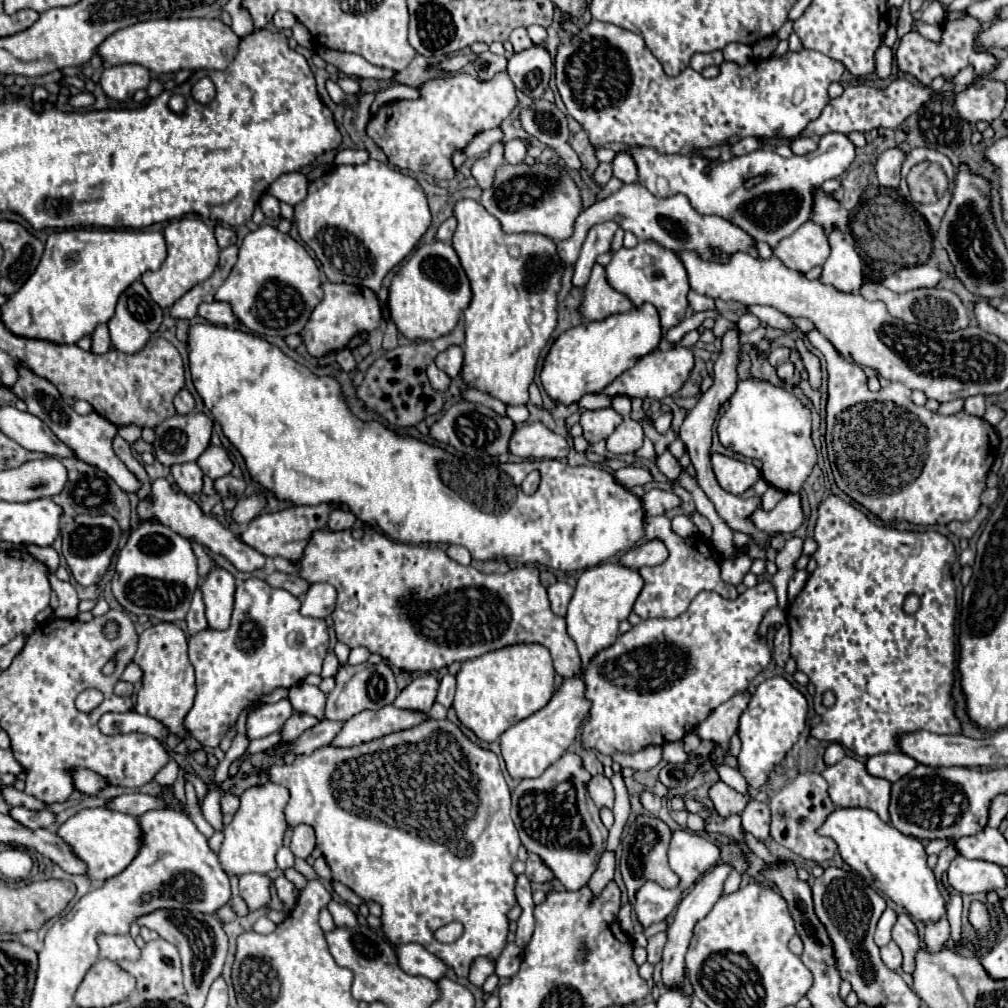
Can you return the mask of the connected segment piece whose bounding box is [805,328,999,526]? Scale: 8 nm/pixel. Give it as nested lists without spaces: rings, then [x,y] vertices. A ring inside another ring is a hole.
[[[809,330],[805,338],[811,342],[811,346],[823,352],[827,360],[827,450],[837,486],[841,486],[841,490],[855,502],[859,502],[861,494],[859,504],[879,516],[883,522],[903,520],[917,526],[935,526],[949,524],[951,520],[971,520],[979,510],[979,496],[981,490],[985,490],[985,476],[999,450],[999,436],[995,428],[963,410],[951,416],[941,416],[933,414],[925,406],[915,406],[909,398],[911,390],[901,382],[889,382],[879,392],[871,392],[861,366],[839,356],[835,346],[819,330]]]

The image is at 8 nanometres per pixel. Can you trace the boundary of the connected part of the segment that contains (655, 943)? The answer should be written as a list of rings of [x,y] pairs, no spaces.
[[[659,932],[659,934],[655,934],[655,936],[649,938],[649,944],[647,944],[647,960],[651,964],[657,964],[661,960],[661,950],[663,950],[665,942],[667,942],[667,934],[665,932]]]

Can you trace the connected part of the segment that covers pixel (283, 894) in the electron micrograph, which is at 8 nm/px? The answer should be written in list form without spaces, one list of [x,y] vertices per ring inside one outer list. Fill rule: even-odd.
[[[279,876],[277,880],[275,880],[275,888],[277,888],[277,894],[279,894],[279,898],[285,902],[285,908],[287,910],[291,910],[295,904],[297,904],[297,888],[285,878],[285,876]]]

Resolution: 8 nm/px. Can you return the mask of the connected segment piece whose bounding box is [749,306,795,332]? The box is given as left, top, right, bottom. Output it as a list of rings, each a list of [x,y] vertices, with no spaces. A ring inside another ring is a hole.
[[[751,306],[749,310],[751,310],[761,322],[765,322],[765,324],[771,326],[771,328],[777,328],[777,330],[783,330],[783,332],[795,330],[793,320],[791,320],[789,316],[777,312],[777,310],[771,308],[771,306]]]

